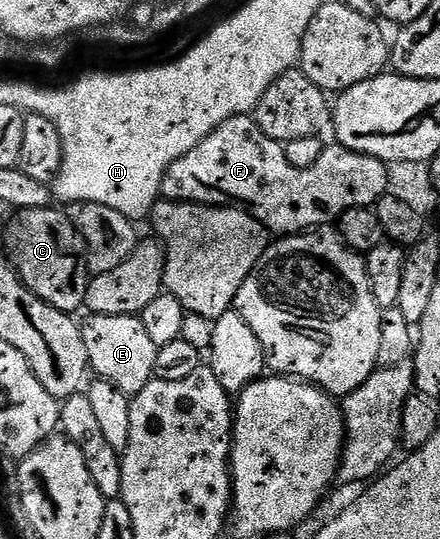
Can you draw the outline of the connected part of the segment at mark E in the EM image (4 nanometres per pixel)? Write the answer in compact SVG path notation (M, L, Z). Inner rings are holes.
M140 315L135 316L95 316L81 324L83 342L87 346L89 367L94 377L111 382L130 398L137 396L154 379L157 347L151 342L147 329L143 327Z

